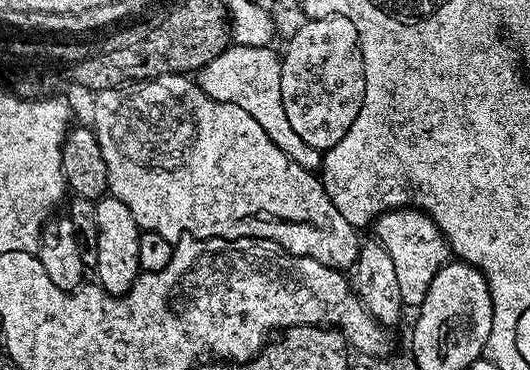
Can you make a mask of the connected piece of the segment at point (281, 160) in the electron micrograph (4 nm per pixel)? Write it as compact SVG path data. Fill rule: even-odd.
M172 74L157 76L154 79L143 79L137 82L125 82L118 87L109 87L96 92L93 103L93 120L91 126L97 133L99 149L103 149L103 161L107 161L107 177L109 178L108 194L112 198L123 201L127 209L131 209L131 217L135 217L138 227L142 231L154 231L159 237L171 240L184 239L186 236L195 239L269 239L278 243L284 251L291 255L306 255L328 267L338 269L352 268L357 262L357 254L362 240L357 239L358 228L351 226L347 217L335 209L331 197L327 197L325 186L314 172L303 169L267 133L263 133L263 125L247 113L247 109L239 109L239 105L231 105L223 101L215 101L188 74Z

